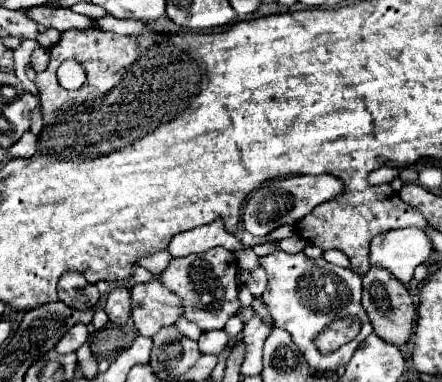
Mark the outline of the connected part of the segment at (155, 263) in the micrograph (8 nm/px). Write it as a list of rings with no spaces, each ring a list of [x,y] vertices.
[[[167,250],[155,253],[148,257],[140,258],[135,265],[142,266],[148,269],[153,275],[159,275],[168,265],[172,256]]]

